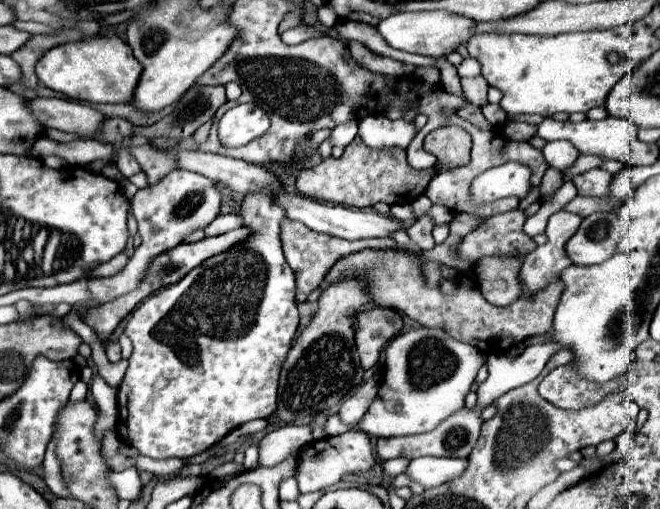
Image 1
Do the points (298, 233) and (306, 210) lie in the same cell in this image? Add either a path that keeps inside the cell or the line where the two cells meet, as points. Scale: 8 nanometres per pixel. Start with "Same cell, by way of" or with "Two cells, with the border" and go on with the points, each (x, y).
Two cells, with the border (286, 218), (304, 223), (313, 231), (343, 239), (381, 238)

